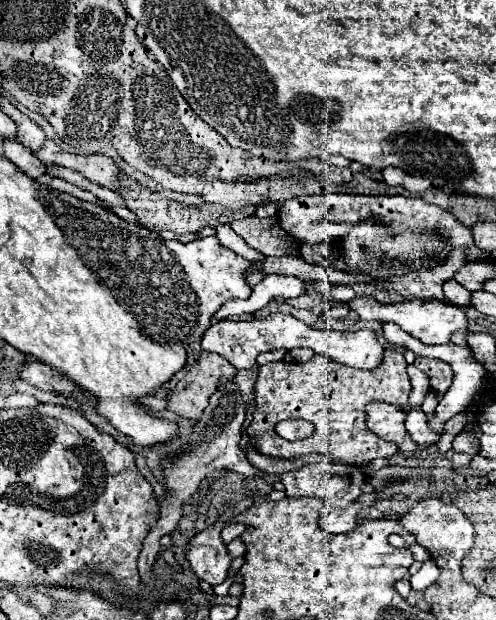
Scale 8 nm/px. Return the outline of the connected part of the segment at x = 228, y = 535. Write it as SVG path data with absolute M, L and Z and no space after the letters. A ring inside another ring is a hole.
M234 522L234 524L226 524L226 526L224 526L224 532L222 532L224 542L230 544L230 542L232 542L234 538L238 538L242 532L244 532L244 524L236 524L236 522Z

